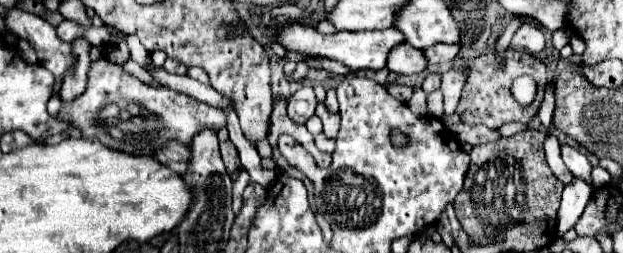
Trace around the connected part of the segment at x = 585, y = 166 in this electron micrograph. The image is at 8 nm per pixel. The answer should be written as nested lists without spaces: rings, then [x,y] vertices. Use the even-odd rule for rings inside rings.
[[[561,144],[561,156],[563,156],[565,166],[573,172],[575,178],[585,180],[587,184],[593,182],[593,180],[591,180],[591,168],[593,168],[593,166],[589,164],[589,160],[587,160],[585,154],[581,154],[577,148],[571,148],[571,146],[567,146],[567,144]]]

